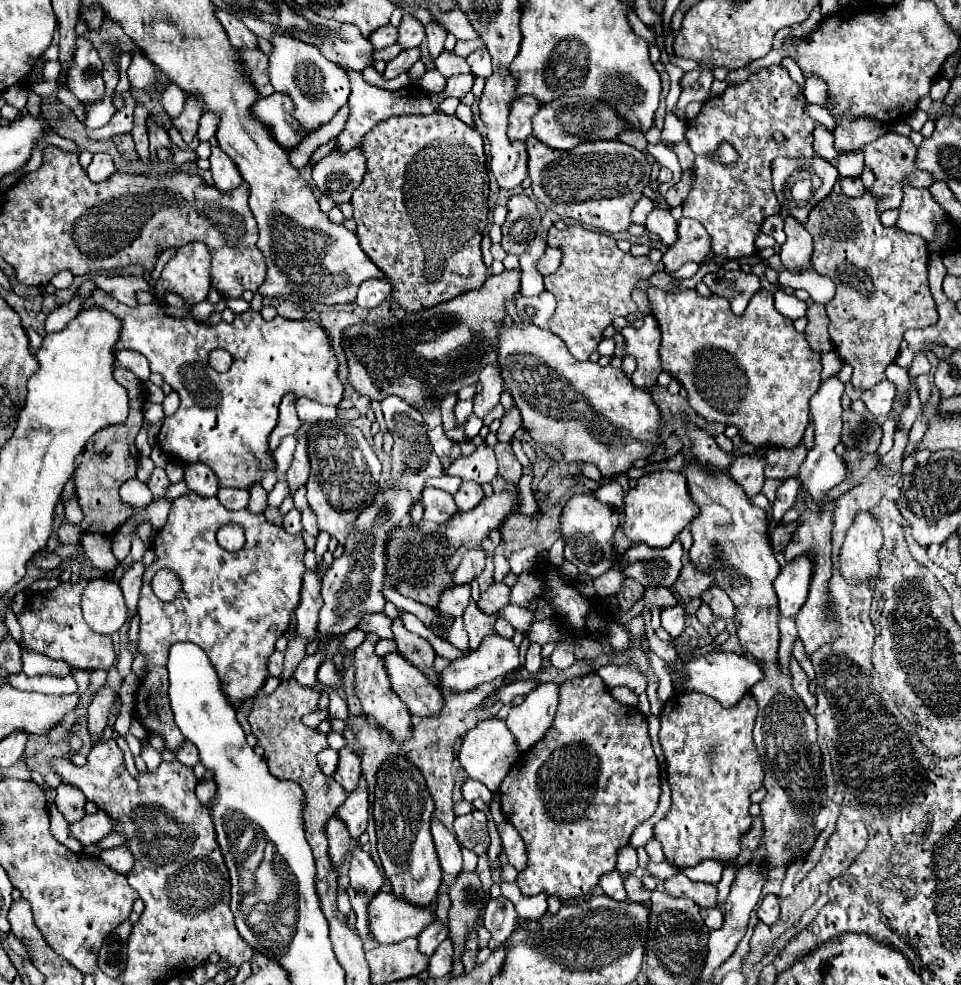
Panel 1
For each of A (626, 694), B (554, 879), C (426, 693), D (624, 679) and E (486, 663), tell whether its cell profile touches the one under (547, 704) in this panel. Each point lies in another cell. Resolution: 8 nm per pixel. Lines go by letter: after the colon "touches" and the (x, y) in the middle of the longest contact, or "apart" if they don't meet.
A: apart
B: touches (549, 726)
C: apart
D: apart
E: apart

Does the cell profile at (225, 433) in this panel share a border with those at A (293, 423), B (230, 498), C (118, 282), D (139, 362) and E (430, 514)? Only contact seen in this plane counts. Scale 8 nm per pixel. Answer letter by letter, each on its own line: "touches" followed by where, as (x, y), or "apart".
A: touches (278, 417)
B: touches (234, 487)
C: touches (116, 299)
D: touches (139, 353)
E: apart

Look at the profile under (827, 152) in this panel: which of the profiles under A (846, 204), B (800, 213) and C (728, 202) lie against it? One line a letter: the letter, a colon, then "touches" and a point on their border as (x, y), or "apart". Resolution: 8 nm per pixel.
A: apart
B: touches (826, 160)
C: touches (813, 138)

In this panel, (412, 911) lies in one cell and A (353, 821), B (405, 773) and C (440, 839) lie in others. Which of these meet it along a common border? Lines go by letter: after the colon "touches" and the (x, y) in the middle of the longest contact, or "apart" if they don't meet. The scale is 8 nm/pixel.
A: apart
B: touches (409, 902)
C: apart

